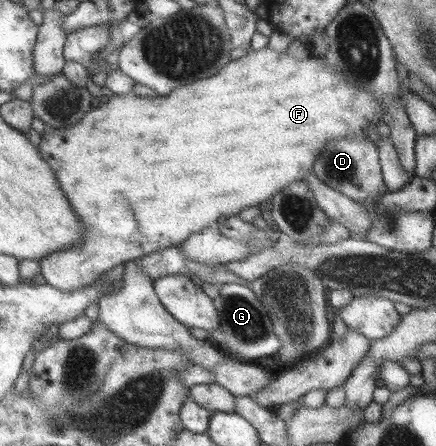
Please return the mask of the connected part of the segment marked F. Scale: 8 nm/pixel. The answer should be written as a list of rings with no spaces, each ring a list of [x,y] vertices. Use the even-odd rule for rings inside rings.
[[[264,46],[259,50],[250,50],[245,55],[229,61],[213,76],[207,79],[196,80],[190,85],[181,85],[171,89],[165,96],[139,97],[135,94],[113,95],[102,99],[98,107],[89,109],[77,123],[63,128],[45,127],[40,134],[38,152],[41,158],[47,162],[47,166],[55,172],[55,180],[59,182],[61,192],[65,194],[67,202],[71,204],[76,218],[83,226],[83,237],[69,247],[65,247],[53,253],[47,253],[39,261],[40,274],[45,283],[59,291],[82,290],[96,283],[104,273],[119,264],[135,262],[139,257],[167,248],[171,245],[179,245],[191,234],[199,232],[207,227],[214,227],[217,220],[238,213],[247,207],[255,207],[261,202],[271,200],[277,191],[286,188],[291,182],[302,179],[312,171],[315,157],[320,154],[320,149],[331,139],[352,138],[352,136],[365,136],[366,127],[377,126],[383,118],[383,104],[373,94],[355,86],[347,86],[347,82],[341,80],[339,74],[331,72],[325,64],[325,58],[309,54],[301,60],[295,60],[289,56],[288,48],[283,52],[273,52],[271,48]]]

